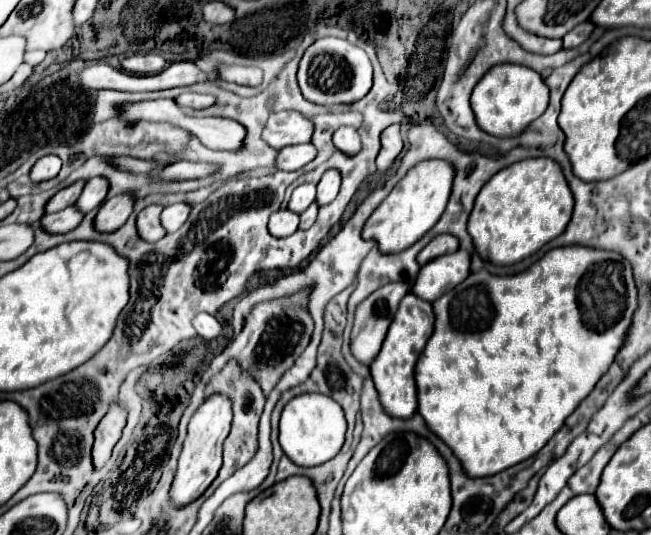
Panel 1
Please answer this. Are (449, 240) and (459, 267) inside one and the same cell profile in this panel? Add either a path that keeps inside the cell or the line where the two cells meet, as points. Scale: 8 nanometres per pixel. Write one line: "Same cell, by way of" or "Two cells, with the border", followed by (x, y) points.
Two cells, with the border (420, 267), (427, 265), (431, 260), (439, 256), (443, 256), (443, 254), (455, 253), (460, 247)

